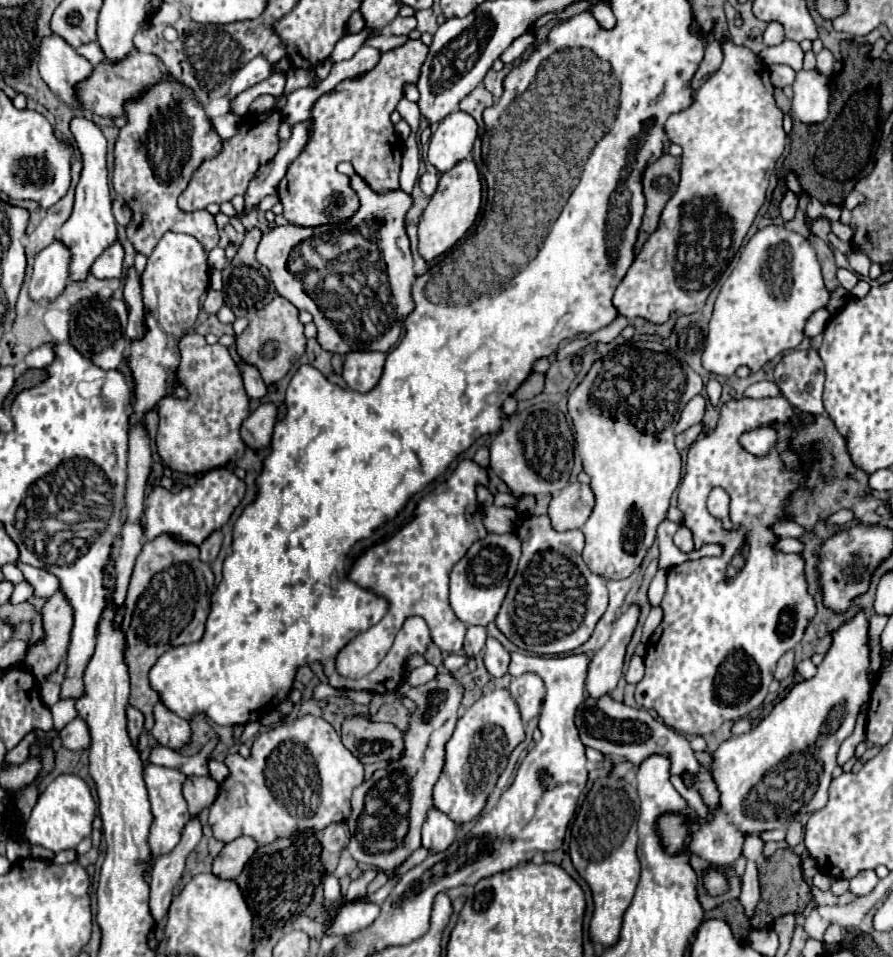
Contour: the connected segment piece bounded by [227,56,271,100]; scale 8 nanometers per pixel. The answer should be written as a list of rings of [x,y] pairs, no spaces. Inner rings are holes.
[[[257,56],[255,60],[251,60],[249,64],[245,64],[233,78],[231,82],[231,88],[229,88],[229,100],[233,100],[237,94],[241,94],[243,90],[255,86],[257,82],[265,80],[271,76],[271,64],[263,58],[263,56]]]

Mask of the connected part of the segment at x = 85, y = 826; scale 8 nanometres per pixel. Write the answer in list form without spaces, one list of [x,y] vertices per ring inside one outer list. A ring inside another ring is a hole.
[[[61,774],[39,796],[31,812],[31,818],[25,826],[25,838],[31,844],[43,846],[51,852],[69,850],[75,848],[83,838],[91,836],[93,818],[95,818],[95,800],[91,796],[89,786],[83,782],[83,778],[75,774]]]

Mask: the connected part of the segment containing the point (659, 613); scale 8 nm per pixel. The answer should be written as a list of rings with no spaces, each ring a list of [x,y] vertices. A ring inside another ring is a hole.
[[[653,606],[653,608],[651,608],[651,612],[649,612],[649,616],[647,616],[647,620],[645,620],[643,638],[641,638],[641,642],[643,642],[643,644],[647,644],[647,640],[651,638],[653,630],[659,626],[661,618],[663,618],[663,610],[661,610],[661,606]]]

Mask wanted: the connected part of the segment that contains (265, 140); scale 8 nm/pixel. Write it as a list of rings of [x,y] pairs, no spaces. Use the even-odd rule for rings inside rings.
[[[271,110],[263,116],[257,116],[257,114],[245,116],[239,126],[239,132],[233,138],[223,142],[221,154],[211,160],[205,160],[199,166],[199,170],[193,174],[193,180],[189,182],[187,190],[179,196],[179,208],[183,212],[195,212],[195,210],[203,210],[209,204],[231,202],[233,196],[237,196],[237,194],[243,196],[251,178],[259,170],[259,166],[267,164],[277,154],[279,124],[281,124],[281,112],[277,112],[277,110]]]

